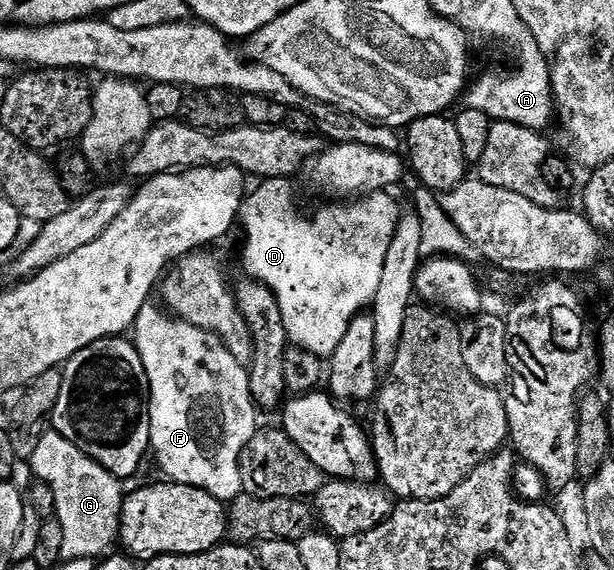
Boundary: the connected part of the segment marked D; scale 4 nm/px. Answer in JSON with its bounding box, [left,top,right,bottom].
[239,177,402,359]

